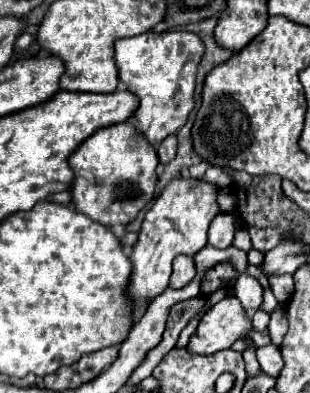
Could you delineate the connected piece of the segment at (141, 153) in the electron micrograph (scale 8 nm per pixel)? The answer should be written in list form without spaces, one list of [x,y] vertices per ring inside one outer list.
[[[118,123],[112,127],[104,127],[98,129],[98,133],[94,133],[92,137],[88,137],[72,155],[70,155],[70,165],[74,169],[76,181],[72,187],[72,199],[74,199],[74,207],[76,211],[88,215],[90,219],[112,227],[112,225],[128,225],[130,221],[136,219],[136,215],[152,201],[154,197],[154,189],[156,189],[156,167],[158,167],[158,155],[152,143],[148,143],[148,139],[136,129],[136,125],[132,123]]]

